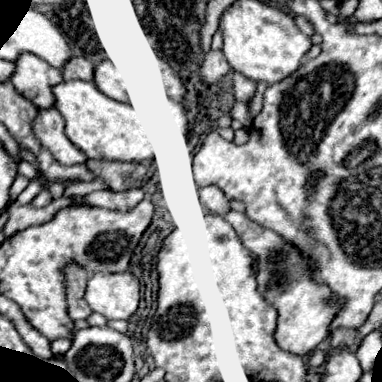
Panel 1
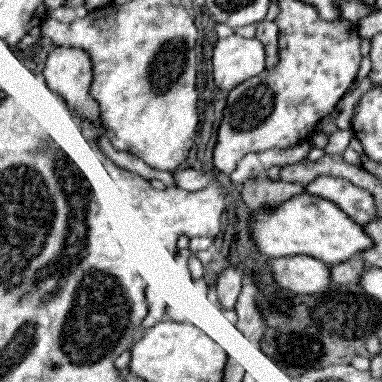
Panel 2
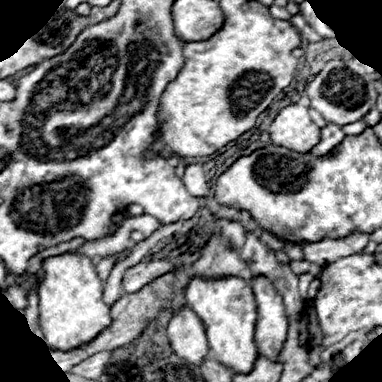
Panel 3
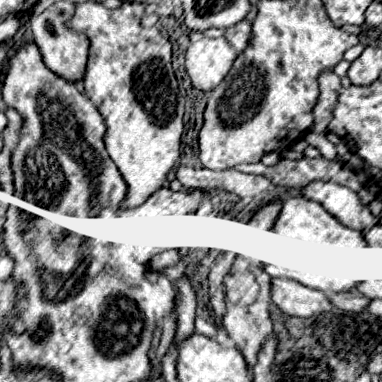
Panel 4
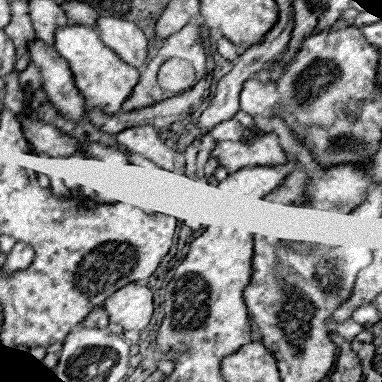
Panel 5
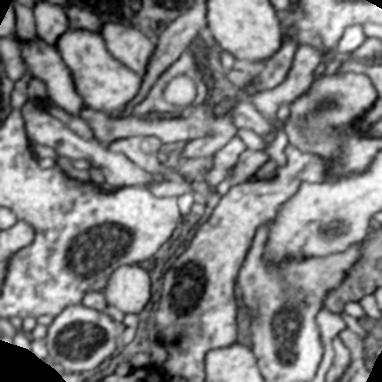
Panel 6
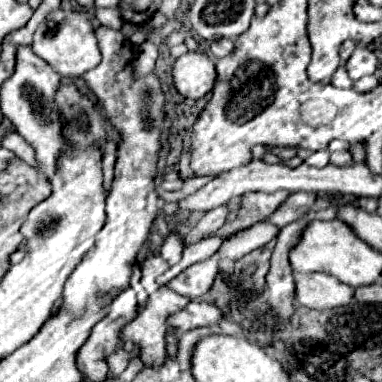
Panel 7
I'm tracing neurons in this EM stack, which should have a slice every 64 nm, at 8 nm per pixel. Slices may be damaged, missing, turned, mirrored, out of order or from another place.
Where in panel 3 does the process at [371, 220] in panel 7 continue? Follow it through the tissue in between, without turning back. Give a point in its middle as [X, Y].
[270, 335]

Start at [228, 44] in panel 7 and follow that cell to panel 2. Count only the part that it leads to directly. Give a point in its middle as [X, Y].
[268, 32]

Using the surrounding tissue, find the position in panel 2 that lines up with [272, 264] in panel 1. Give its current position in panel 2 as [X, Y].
[104, 137]

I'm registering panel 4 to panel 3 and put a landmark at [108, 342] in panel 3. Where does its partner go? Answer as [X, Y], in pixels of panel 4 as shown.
[251, 365]

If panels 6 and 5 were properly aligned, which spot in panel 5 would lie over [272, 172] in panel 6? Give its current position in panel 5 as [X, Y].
[273, 151]

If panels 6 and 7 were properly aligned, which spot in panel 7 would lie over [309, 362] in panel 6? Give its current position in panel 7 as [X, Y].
[6, 96]

